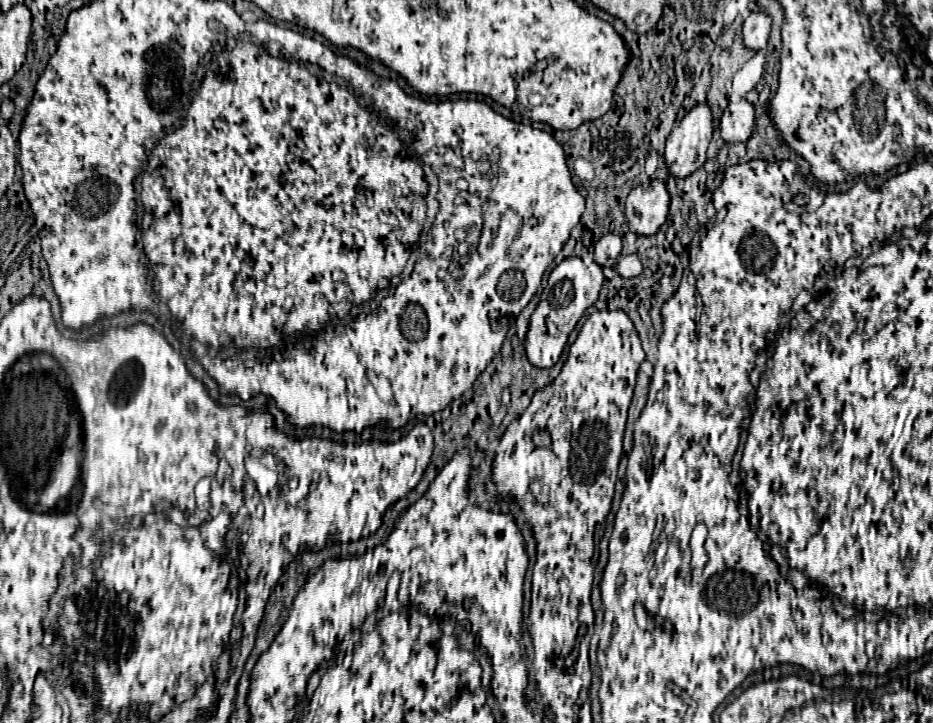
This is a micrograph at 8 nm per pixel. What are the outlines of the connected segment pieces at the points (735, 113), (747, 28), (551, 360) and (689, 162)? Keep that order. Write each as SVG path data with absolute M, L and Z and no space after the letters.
M746 99L730 101L720 119L720 135L726 143L748 141L750 135L754 133L754 125L756 125L754 105Z
M752 11L742 25L744 45L748 49L754 49L754 51L764 49L766 43L768 43L770 27L772 27L772 19L766 11Z
M580 257L564 259L560 265L552 269L548 277L548 285L544 287L542 299L530 317L530 329L526 335L526 355L532 365L540 369L548 369L558 363L564 351L564 345L568 341L568 335L574 331L584 311L596 303L602 283L604 283L602 267L598 263L584 265Z
M710 103L694 105L684 119L672 129L666 141L664 161L676 177L686 177L706 161L706 149L712 141L712 107Z

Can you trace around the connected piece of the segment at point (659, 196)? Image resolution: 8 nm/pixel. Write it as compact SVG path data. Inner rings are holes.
M650 179L630 191L626 199L626 219L638 235L654 235L666 221L670 209L670 193L666 183Z

